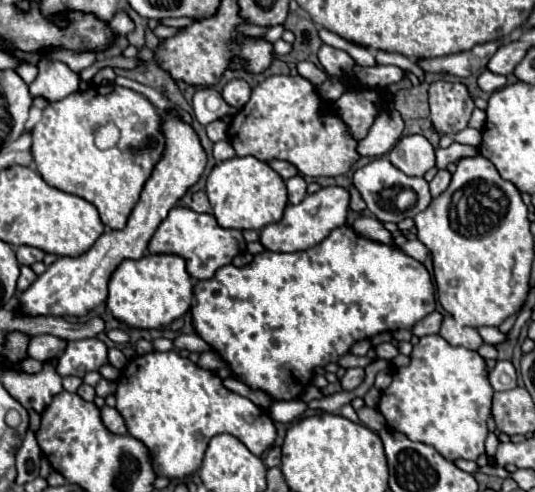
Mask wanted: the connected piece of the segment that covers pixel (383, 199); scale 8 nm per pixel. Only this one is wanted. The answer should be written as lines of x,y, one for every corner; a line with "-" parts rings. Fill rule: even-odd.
378,157
378,159
370,161
366,167
360,167
360,169
354,173
354,187
360,191
360,195
362,195
362,199
366,201
370,213
372,213
376,219
380,219
380,221
400,223
402,219
414,217
416,213
424,211
424,209
430,205
430,201
432,201
432,195
430,195
430,189
428,189
428,183
426,183
424,177
408,177
408,175
404,175
404,173
402,173
400,169
396,169
386,157
-
404,187
414,189
416,195
418,195
418,199
416,199
416,205
412,205
410,209
398,211
396,205
394,205
394,199
396,199
398,191
404,189

